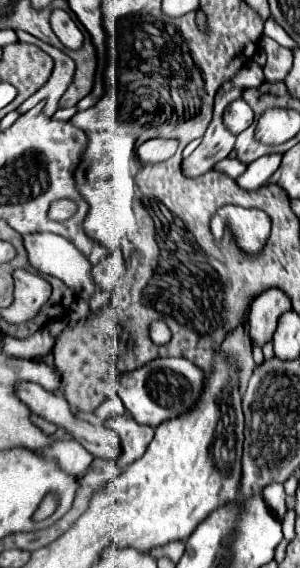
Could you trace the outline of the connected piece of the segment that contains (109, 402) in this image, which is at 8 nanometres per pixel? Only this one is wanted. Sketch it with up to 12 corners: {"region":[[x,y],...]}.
{"region":[[118,396],[106,398],[94,414],[104,422],[114,414],[124,414]]}

